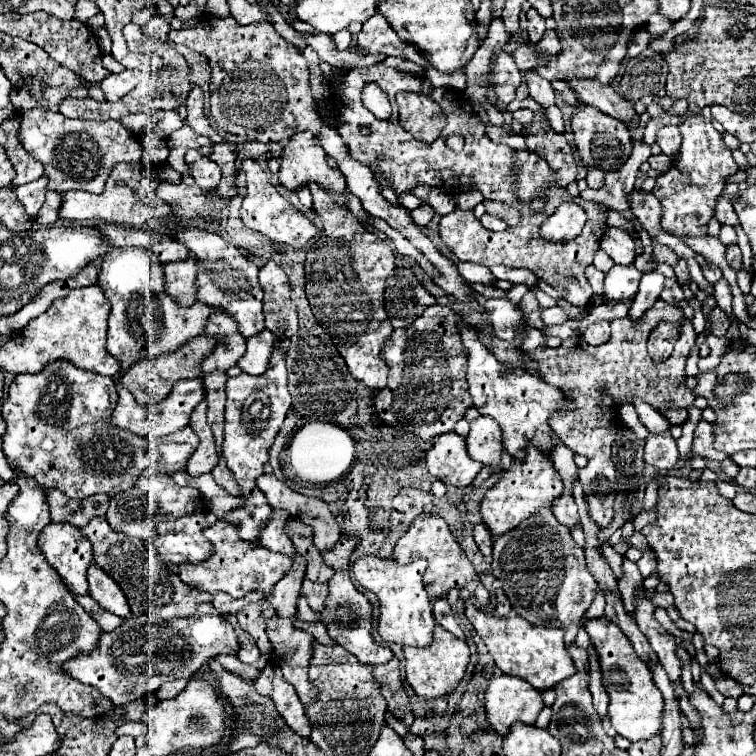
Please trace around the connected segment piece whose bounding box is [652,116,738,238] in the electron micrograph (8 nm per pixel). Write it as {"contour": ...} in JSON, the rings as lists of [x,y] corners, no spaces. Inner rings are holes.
{"contour":[[[688,116],[680,124],[682,132],[682,148],[676,156],[672,168],[668,172],[662,172],[656,178],[656,186],[652,194],[660,200],[664,216],[662,216],[662,228],[678,238],[684,236],[706,236],[708,220],[714,216],[716,202],[722,196],[722,190],[726,186],[726,178],[736,174],[738,166],[732,158],[732,152],[724,146],[722,136],[716,132],[716,128],[704,118],[704,116]]]}

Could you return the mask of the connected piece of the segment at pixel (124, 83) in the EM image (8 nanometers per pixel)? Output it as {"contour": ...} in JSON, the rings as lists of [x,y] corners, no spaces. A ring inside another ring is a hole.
{"contour":[[[124,70],[120,74],[106,76],[100,86],[102,86],[108,102],[118,102],[128,92],[132,92],[140,84],[140,80],[142,80],[142,72],[140,70]]]}

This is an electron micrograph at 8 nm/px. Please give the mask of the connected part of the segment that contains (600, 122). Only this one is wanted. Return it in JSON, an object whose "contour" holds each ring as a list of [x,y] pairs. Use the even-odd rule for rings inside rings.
{"contour":[[[592,106],[578,108],[578,112],[572,118],[572,132],[574,132],[576,150],[584,168],[600,168],[604,172],[616,172],[622,168],[622,164],[628,160],[632,152],[630,132],[626,124],[618,122],[616,118],[610,118],[608,114],[602,114]]]}

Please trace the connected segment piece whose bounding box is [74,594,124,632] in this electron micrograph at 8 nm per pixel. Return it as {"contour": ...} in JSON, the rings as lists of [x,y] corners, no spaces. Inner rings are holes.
{"contour":[[[74,594],[74,600],[80,602],[80,606],[98,622],[98,626],[100,626],[104,632],[112,632],[114,628],[118,628],[118,626],[124,622],[122,618],[118,618],[118,616],[114,616],[114,614],[102,610],[102,606],[98,606],[98,602],[94,602],[94,598],[90,598],[90,594],[86,594],[86,596]]]}

